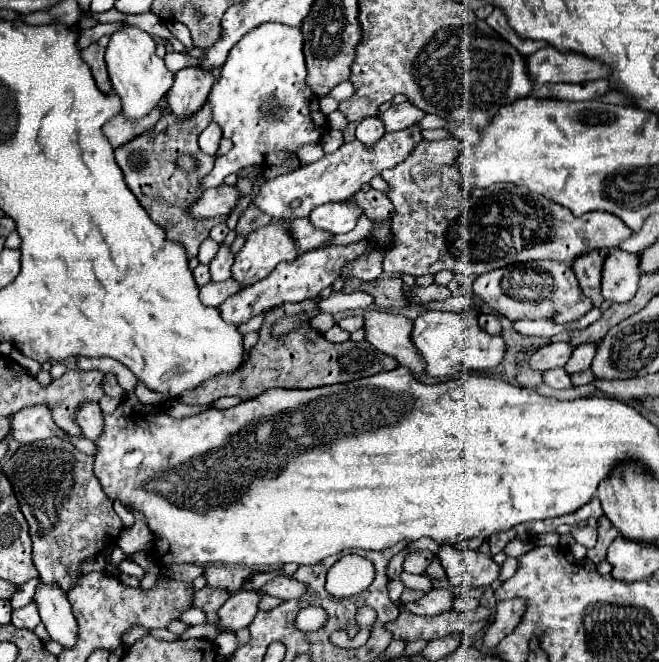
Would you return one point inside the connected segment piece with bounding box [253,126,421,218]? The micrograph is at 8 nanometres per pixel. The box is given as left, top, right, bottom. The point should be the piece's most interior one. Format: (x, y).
(336, 177)

